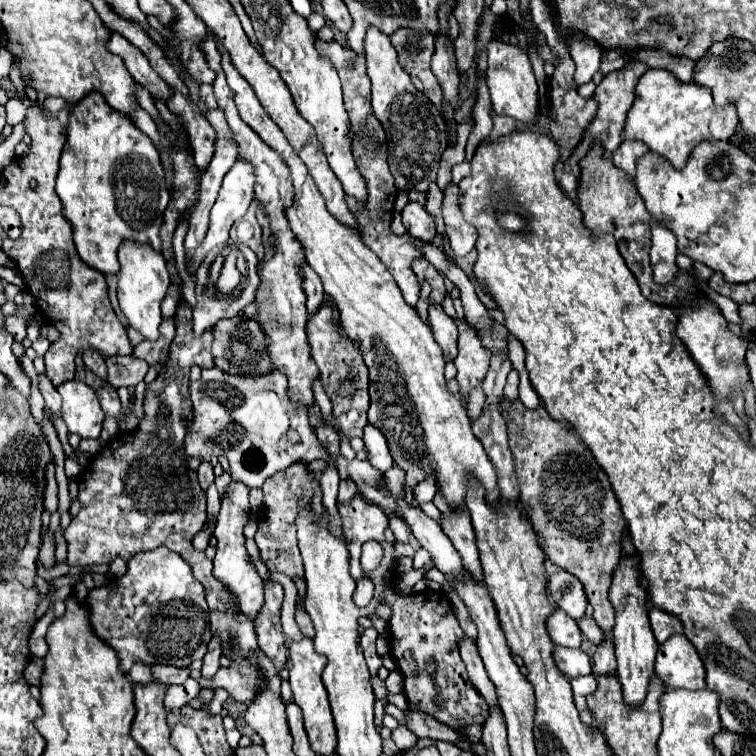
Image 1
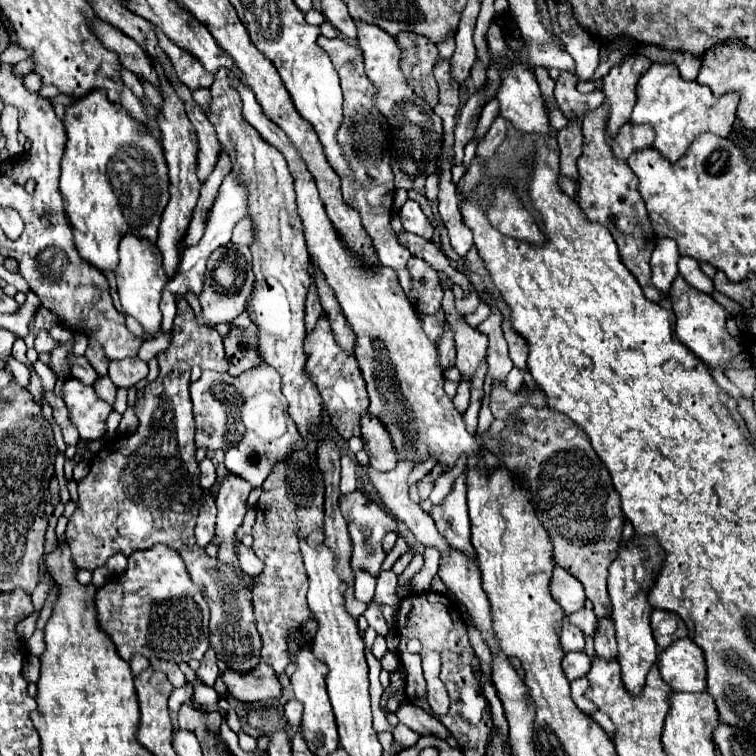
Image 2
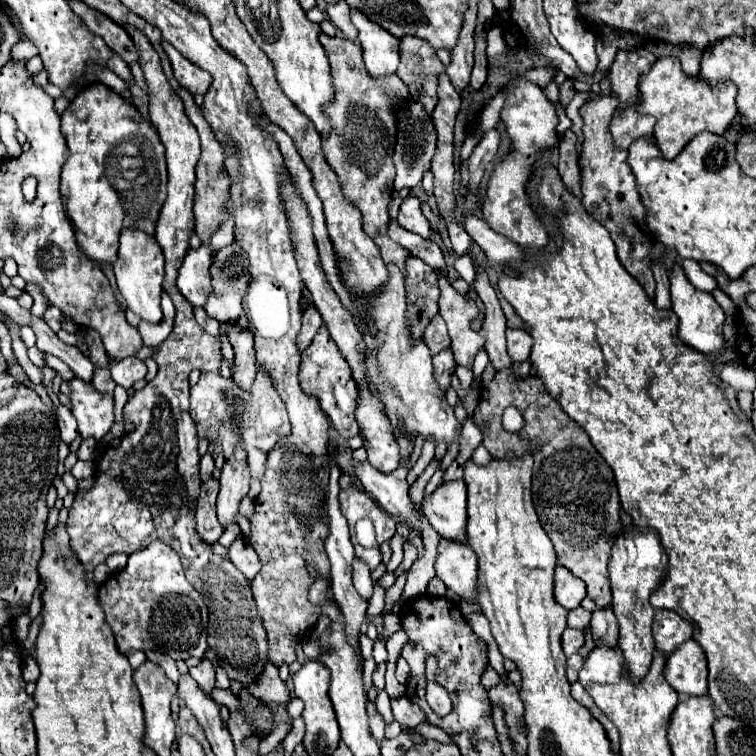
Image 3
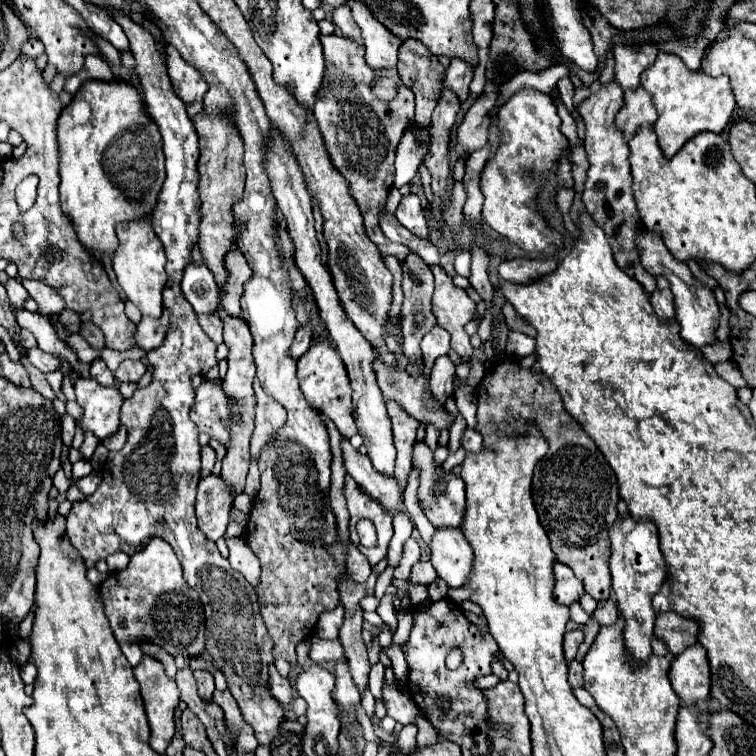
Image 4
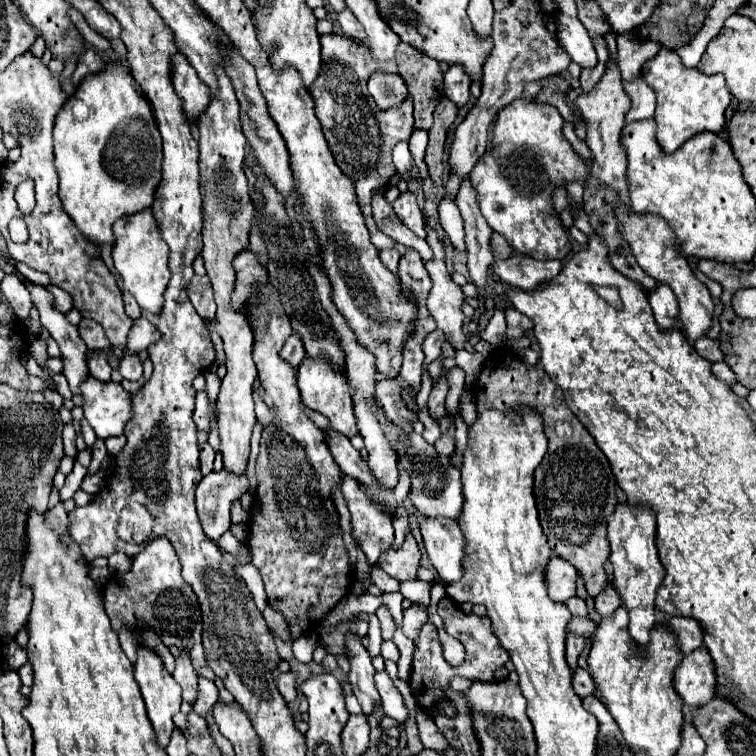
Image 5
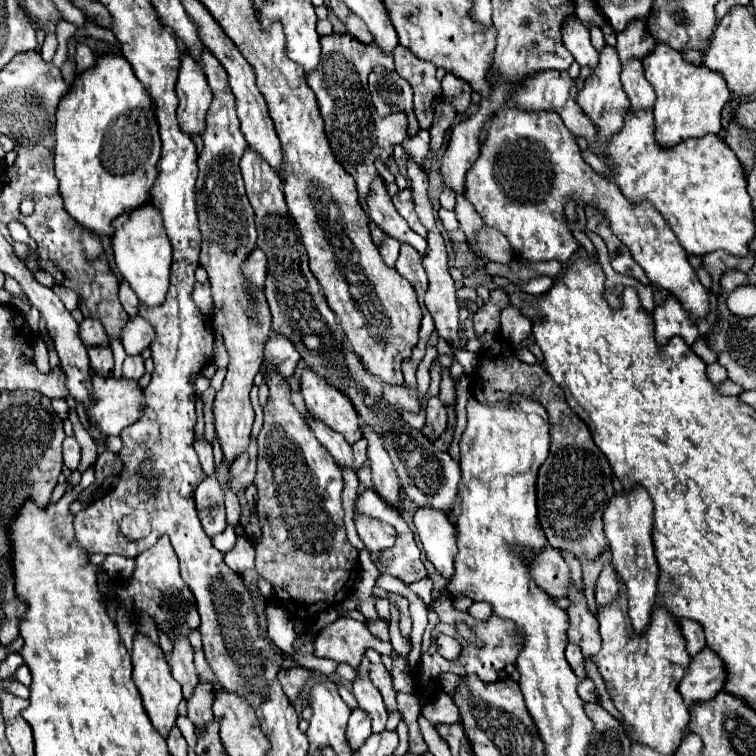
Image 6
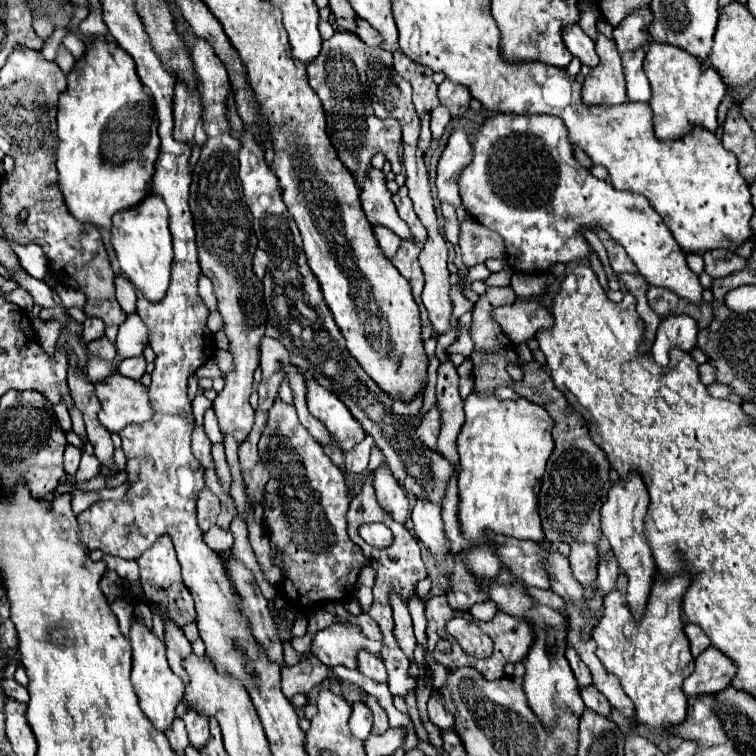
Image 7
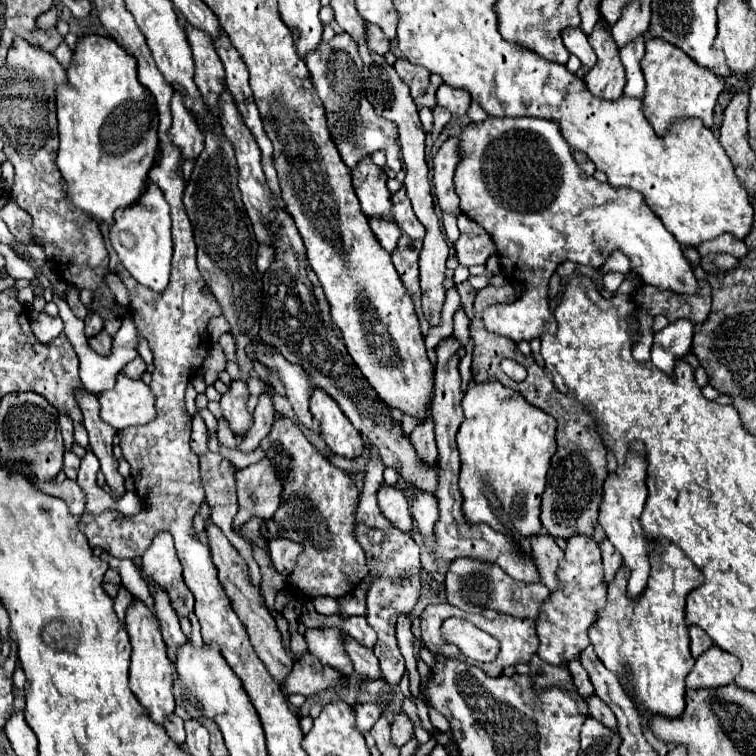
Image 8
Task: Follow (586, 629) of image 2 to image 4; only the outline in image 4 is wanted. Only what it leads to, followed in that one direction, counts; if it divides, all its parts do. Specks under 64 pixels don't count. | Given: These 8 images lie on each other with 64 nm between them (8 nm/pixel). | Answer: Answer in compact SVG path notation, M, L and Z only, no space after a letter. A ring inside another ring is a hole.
M578 600L570 604L570 618L572 618L574 622L578 622L578 624L586 624L586 622L590 620L588 612L586 612L586 610L582 610L582 606L580 606L580 602L578 602Z

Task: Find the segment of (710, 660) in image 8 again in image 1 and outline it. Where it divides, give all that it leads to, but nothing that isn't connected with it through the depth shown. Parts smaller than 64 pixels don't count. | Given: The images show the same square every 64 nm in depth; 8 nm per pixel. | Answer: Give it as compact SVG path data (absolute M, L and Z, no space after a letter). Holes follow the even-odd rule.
M672 636L656 656L656 674L666 688L700 690L706 688L704 664L686 636Z

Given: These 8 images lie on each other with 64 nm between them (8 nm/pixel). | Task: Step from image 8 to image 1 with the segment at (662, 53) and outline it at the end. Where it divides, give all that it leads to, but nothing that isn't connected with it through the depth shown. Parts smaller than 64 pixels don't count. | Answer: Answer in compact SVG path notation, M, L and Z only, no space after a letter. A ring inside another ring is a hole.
M648 68L638 80L636 100L632 110L628 112L624 138L642 140L652 152L670 160L674 168L682 168L696 144L706 138L728 140L734 134L736 124L738 116L734 104L714 110L712 94L708 92L708 88L678 82L670 70Z

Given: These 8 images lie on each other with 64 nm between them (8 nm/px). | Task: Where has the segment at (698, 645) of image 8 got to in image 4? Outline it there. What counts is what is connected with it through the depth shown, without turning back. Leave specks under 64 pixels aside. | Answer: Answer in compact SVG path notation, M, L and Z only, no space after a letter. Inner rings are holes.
M674 612L658 614L654 634L666 642L672 654L682 654L688 646L698 642L698 624Z

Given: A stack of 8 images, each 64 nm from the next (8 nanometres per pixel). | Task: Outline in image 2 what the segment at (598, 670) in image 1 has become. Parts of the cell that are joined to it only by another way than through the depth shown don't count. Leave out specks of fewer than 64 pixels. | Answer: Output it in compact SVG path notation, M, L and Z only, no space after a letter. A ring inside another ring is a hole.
M598 618L598 626L592 636L598 656L602 656L606 660L612 660L616 656L616 636L614 634L616 632L614 632L612 618Z

